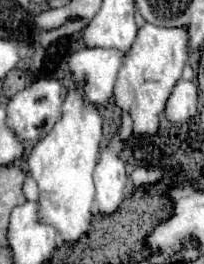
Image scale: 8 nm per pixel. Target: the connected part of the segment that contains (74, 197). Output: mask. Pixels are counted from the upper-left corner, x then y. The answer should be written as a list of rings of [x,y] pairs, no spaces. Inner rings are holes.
[[[71,89],[63,103],[63,117],[31,151],[27,165],[31,177],[39,185],[39,221],[51,223],[57,229],[63,243],[77,243],[91,223],[91,214],[101,214],[95,201],[93,169],[99,155],[99,141],[103,119],[97,107],[85,103],[79,89]],[[94,182],[94,185],[93,185]]]

